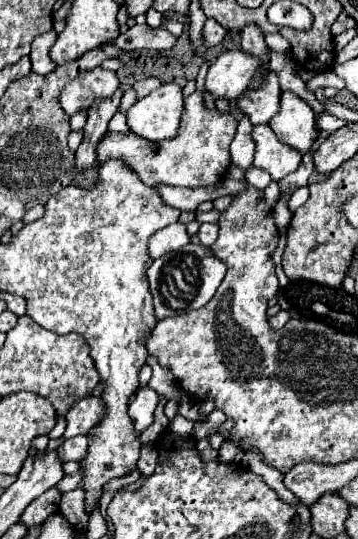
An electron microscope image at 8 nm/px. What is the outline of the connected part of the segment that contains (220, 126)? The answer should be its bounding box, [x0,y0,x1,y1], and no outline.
[98,92,236,188]

